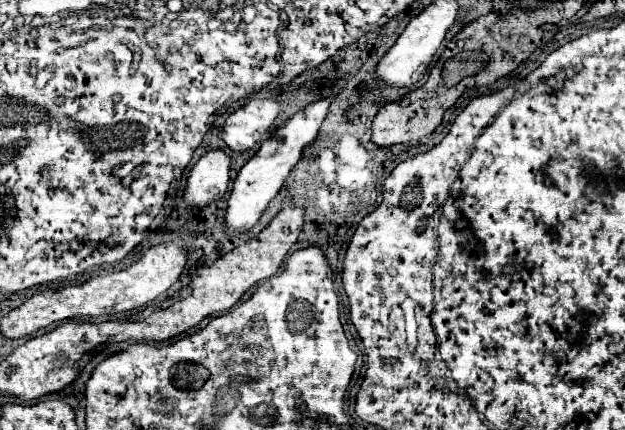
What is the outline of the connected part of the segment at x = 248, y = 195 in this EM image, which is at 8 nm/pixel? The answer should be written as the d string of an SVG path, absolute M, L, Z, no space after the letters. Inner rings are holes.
M331 96L321 98L317 102L311 102L305 106L305 110L293 114L289 120L285 120L273 134L271 138L267 138L261 148L255 152L255 156L239 170L235 182L233 182L233 190L231 190L231 198L227 202L227 224L233 230L249 230L263 214L263 210L267 208L267 204L277 196L277 192L281 190L285 178L289 176L291 168L299 162L301 152L305 146L313 144L317 138L317 132L327 116L329 104L331 104Z

